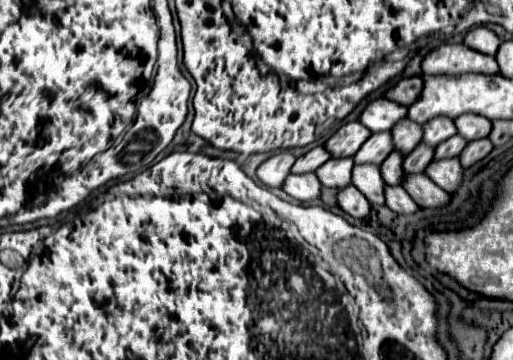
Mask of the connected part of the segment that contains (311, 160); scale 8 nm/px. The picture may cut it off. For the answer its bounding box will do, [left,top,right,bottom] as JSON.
[293,147,331,169]

